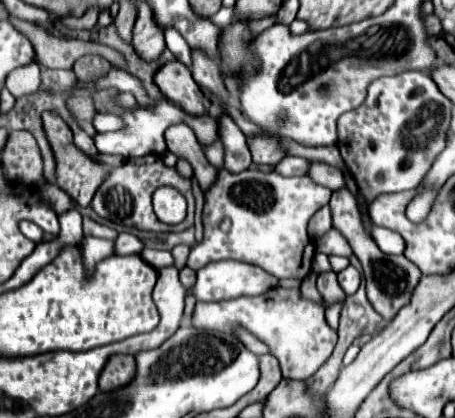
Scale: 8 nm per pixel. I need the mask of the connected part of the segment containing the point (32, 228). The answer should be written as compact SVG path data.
M22 221L22 223L20 223L20 231L22 231L30 241L34 241L34 243L40 243L40 241L44 239L44 231L42 231L36 223L32 223L32 221Z

